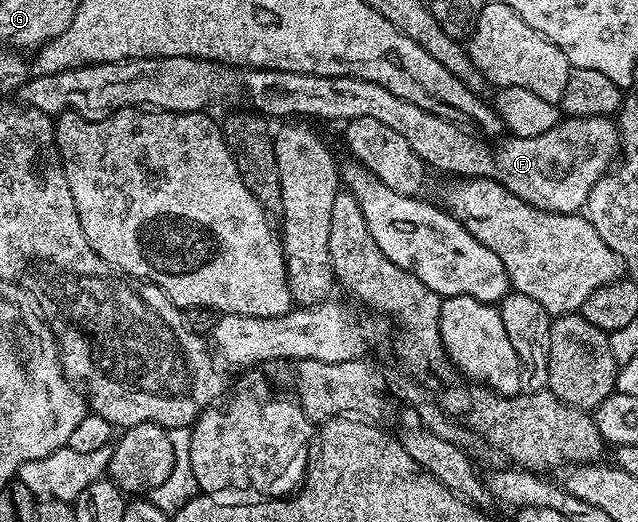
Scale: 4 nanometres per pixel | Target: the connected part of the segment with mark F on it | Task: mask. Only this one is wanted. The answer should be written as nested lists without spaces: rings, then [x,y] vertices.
[[[195,57],[96,63],[54,75],[37,75],[23,84],[19,92],[22,104],[42,111],[44,115],[56,117],[72,113],[82,119],[105,119],[124,107],[204,112],[212,103],[241,99],[244,95],[249,98],[248,106],[254,112],[274,120],[308,117],[310,120],[348,121],[371,117],[401,134],[422,163],[432,170],[434,167],[437,171],[446,171],[449,177],[495,179],[524,203],[564,215],[584,208],[592,186],[614,166],[621,149],[618,124],[608,115],[582,119],[565,117],[547,129],[547,133],[539,133],[539,137],[505,137],[498,147],[488,151],[484,138],[470,133],[464,126],[435,117],[435,113],[427,113],[427,109],[419,109],[419,105],[411,105],[411,101],[403,101],[403,97],[395,97],[391,89],[383,89],[383,85],[375,85],[375,81],[363,81],[354,75],[323,77],[266,67],[242,69]]]

